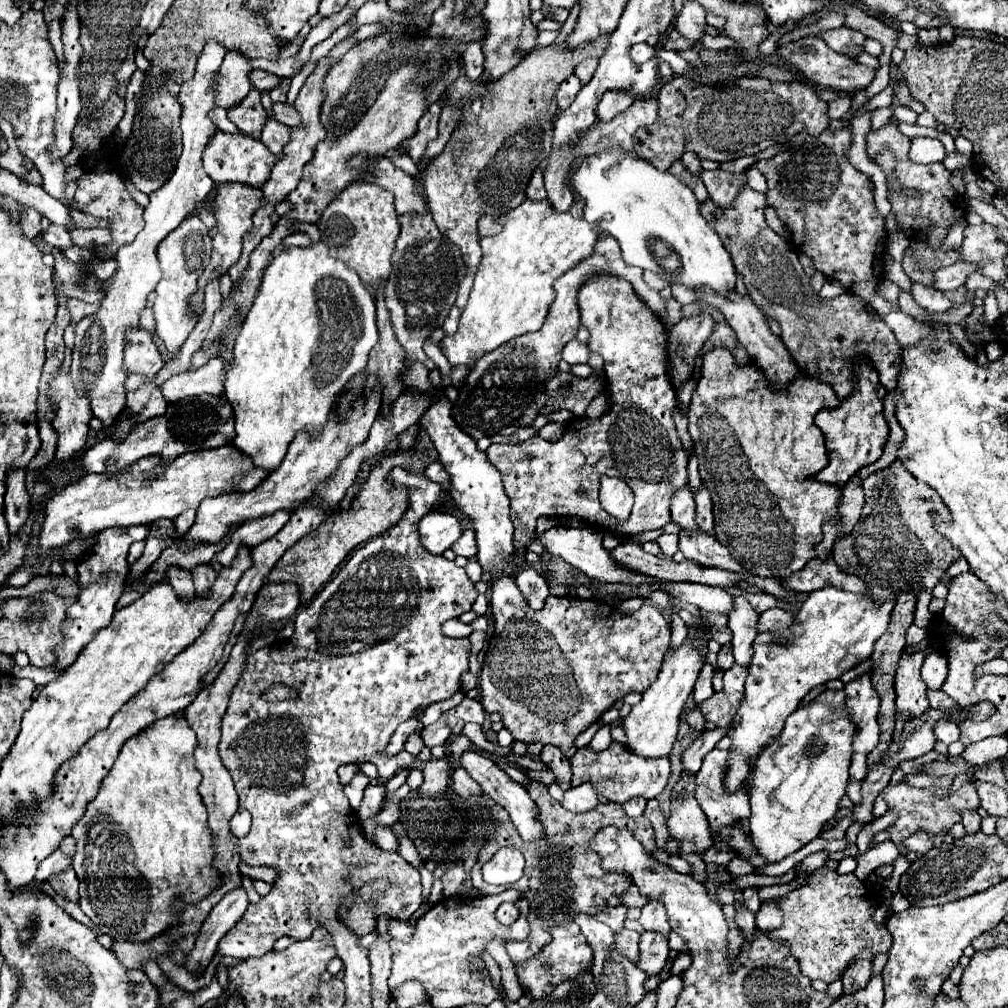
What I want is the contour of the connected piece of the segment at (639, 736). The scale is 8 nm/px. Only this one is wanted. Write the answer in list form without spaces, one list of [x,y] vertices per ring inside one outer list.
[[[682,643],[678,647],[670,647],[662,657],[662,667],[656,681],[642,693],[642,701],[632,707],[630,715],[624,719],[622,727],[626,731],[626,747],[644,757],[668,757],[678,733],[678,723],[684,713],[686,699],[694,689],[694,681],[704,665],[702,651],[694,645]]]

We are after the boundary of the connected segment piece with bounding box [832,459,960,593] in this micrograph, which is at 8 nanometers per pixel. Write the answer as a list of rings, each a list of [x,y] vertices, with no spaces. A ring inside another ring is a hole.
[[[896,459],[888,469],[882,469],[864,477],[862,487],[864,487],[866,503],[862,507],[862,515],[858,523],[854,525],[852,533],[846,537],[840,537],[834,545],[832,557],[836,565],[838,567],[852,565],[852,569],[856,569],[860,577],[876,577],[876,581],[892,581],[892,589],[896,589],[896,593],[898,591],[920,593],[926,589],[934,589],[934,585],[940,581],[940,577],[950,567],[950,563],[960,557],[960,551],[946,537],[940,537],[932,529],[930,513],[932,509],[942,507],[940,497],[936,497],[936,493],[932,493],[932,489],[928,489],[926,485],[920,485],[912,477],[912,473],[904,469],[904,463],[900,459]]]

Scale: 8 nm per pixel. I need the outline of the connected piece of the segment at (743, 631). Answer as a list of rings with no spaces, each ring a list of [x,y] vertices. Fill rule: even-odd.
[[[734,595],[732,601],[734,601],[734,607],[728,613],[728,619],[734,635],[732,639],[734,661],[748,667],[748,657],[752,657],[752,641],[756,639],[758,613],[754,611],[754,607],[748,603],[744,595]]]

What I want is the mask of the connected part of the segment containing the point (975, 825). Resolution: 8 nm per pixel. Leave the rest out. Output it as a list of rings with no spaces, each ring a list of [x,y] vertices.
[[[964,809],[960,815],[962,815],[962,825],[964,825],[966,833],[976,833],[980,829],[982,819],[976,809]]]

